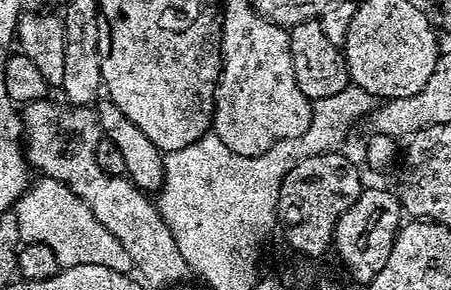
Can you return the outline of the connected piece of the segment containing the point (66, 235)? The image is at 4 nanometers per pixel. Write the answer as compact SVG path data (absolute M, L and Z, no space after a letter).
M45 176L31 181L26 191L16 203L18 216L18 237L23 243L35 242L44 244L58 261L59 267L79 266L80 264L100 264L104 268L112 268L121 274L130 274L134 270L134 262L124 252L120 240L96 220L92 208L76 196L70 188Z

